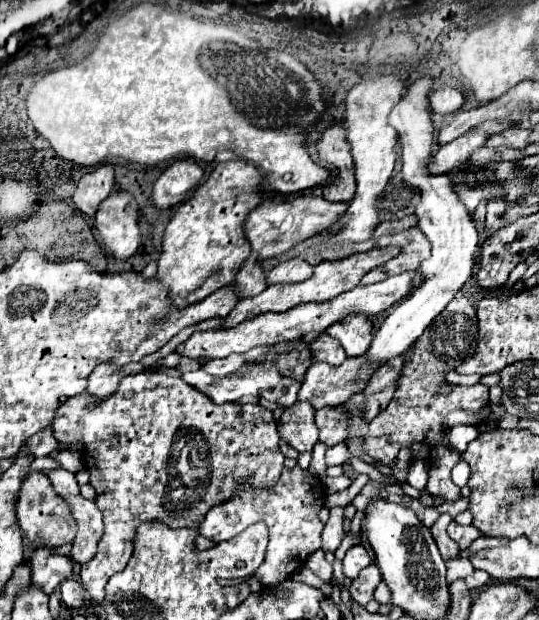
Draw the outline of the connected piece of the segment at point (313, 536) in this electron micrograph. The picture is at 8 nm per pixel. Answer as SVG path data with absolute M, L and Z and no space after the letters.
M295 465L293 469L285 467L279 481L269 487L257 487L249 481L239 481L235 495L219 505L215 505L203 519L199 533L215 543L229 541L231 537L245 531L249 525L263 521L269 527L269 545L265 561L253 573L263 585L277 585L287 577L295 575L301 567L307 565L307 557L321 547L323 523L319 521L319 511L325 501L325 487L319 479L311 477L309 471Z

